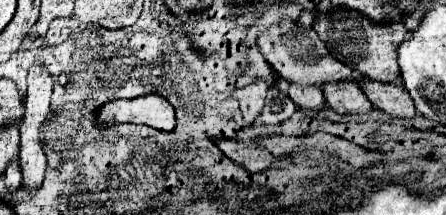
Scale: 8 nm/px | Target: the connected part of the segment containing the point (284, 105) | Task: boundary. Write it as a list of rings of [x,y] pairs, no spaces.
[[[278,88],[268,90],[266,106],[260,112],[260,122],[264,124],[280,124],[286,118],[290,118],[296,112],[294,102],[286,96],[286,92],[280,92]]]

